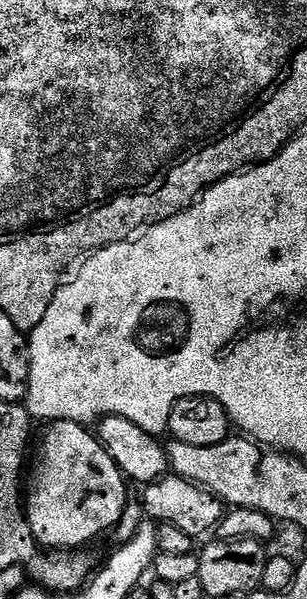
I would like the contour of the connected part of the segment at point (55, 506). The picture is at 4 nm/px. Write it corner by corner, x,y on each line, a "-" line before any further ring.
52,422
45,430
42,455
24,498
26,519
39,547
59,546
59,551
70,552
121,523
128,509
127,483
122,469
83,423

